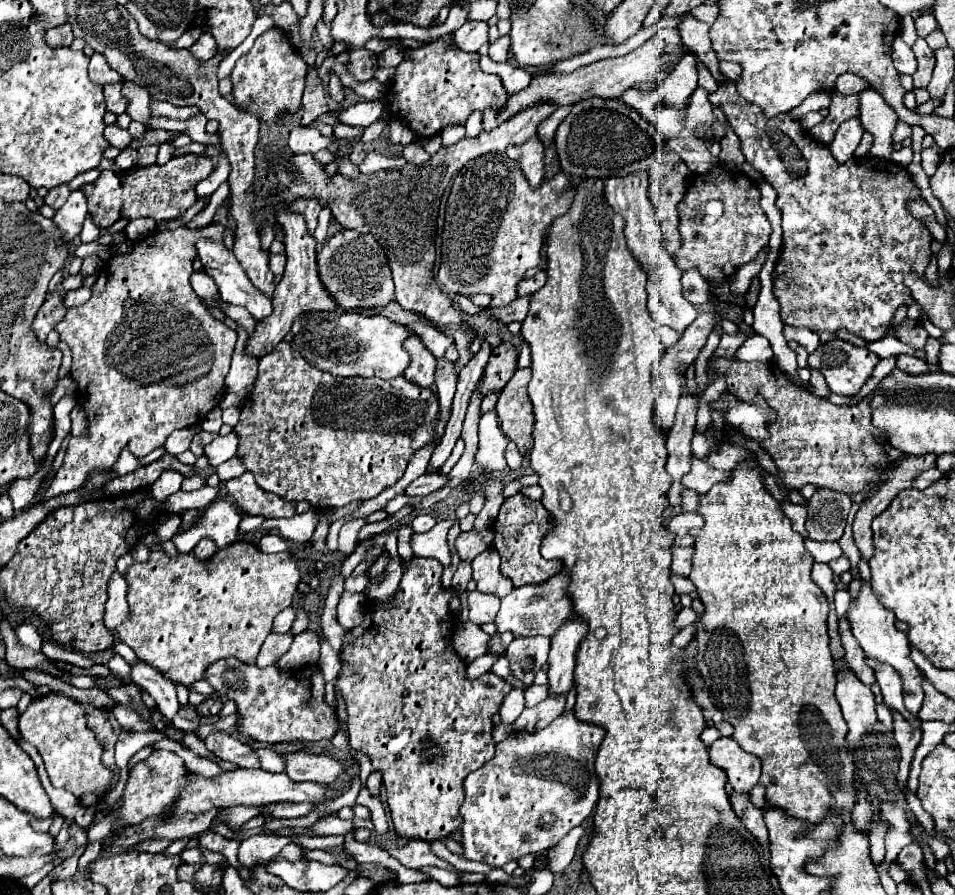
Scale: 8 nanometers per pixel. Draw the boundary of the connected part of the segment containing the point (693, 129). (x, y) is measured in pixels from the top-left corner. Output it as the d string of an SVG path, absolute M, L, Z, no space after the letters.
M697 87L695 95L691 95L691 99L687 103L687 113L683 119L683 131L679 135L675 135L675 139L671 139L671 143L667 143L667 147L671 151L675 151L685 161L689 171L707 173L709 171L709 147L713 143L719 143L725 137L725 133L727 133L727 125L715 119L713 105L709 101L709 93L703 87Z

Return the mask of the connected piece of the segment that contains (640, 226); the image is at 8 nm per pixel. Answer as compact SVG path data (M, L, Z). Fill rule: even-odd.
M635 171L627 177L611 177L605 181L605 197L609 205L613 207L615 213L625 217L625 237L627 245L633 251L635 259L643 259L651 271L647 271L649 281L647 281L647 310L651 315L655 315L657 323L669 325L677 331L685 331L685 327L697 317L695 305L691 305L682 293L682 272L663 247L663 235L659 231L659 225L655 223L655 211L653 203L649 199L647 187L649 187L649 175L645 171Z

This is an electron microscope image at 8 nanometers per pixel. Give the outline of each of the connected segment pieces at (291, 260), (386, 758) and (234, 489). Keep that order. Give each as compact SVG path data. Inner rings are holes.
M279 201L277 211L277 225L283 231L283 243L285 243L285 255L287 255L287 267L283 273L283 279L279 281L275 295L273 295L273 313L267 319L257 321L257 327L253 335L249 335L245 345L245 355L261 359L267 355L277 343L283 341L283 337L291 331L291 323L297 315L305 311L339 311L341 307L331 299L331 295L325 291L315 263L315 237L307 231L307 223L301 215L293 213L287 203Z
M413 557L413 561L409 565L405 565L405 573L401 579L401 589L395 595L395 605L385 609L385 607L377 607L373 603L367 605L365 611L365 619L359 627L349 629L343 637L343 647L341 647L341 679L337 683L337 691L345 697L347 703L347 713L349 713L349 743L355 749L361 749L363 753L369 755L373 769L379 769L383 773L383 785L387 789L387 803L391 809L391 819L393 819L393 827L395 827L395 835L397 837L405 837L405 839L421 839L421 841L443 841L447 837L451 837L453 833L459 831L461 827L461 819L457 819L459 815L459 807L463 805L463 781L471 771L477 771L481 765L485 765L489 759L493 759L495 755L495 741L491 737L491 715L499 711L503 697L507 695L507 691L511 691L511 687L497 675L493 675L491 671L485 673L483 677L469 681L465 679L465 663L463 659L455 653L453 645L451 645L451 625L455 625L455 617L451 615L449 609L449 599L453 597L453 591L445 591L441 587L441 571L443 565L437 559L421 559L421 557Z
M245 471L237 479L227 481L227 493L245 515L261 515L265 519L295 515L295 503L289 503L275 493L263 491L249 471Z

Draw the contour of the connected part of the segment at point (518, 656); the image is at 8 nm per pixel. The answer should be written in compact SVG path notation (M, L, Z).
M519 637L505 651L511 663L509 669L514 677L523 682L526 689L533 685L535 674L543 667L543 663L547 663L551 649L549 643L549 637Z

